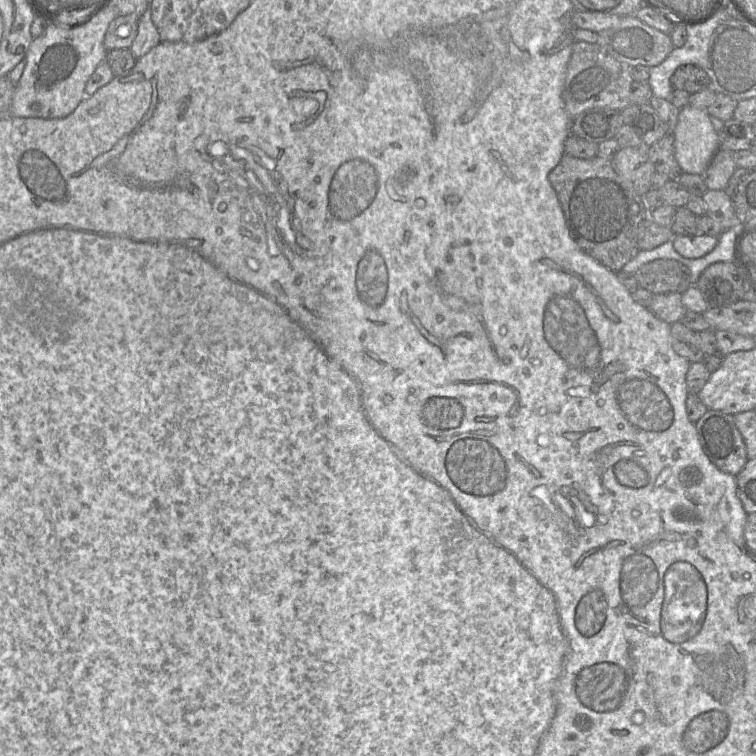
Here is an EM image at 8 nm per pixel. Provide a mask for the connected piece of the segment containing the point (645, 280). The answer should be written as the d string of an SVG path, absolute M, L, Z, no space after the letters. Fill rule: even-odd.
M657 258L634 272L639 288L653 294L683 294L691 284L689 268L675 259Z

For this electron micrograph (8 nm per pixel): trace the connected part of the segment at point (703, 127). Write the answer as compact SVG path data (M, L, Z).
M687 105L680 109L672 132L675 158L683 173L702 175L720 149L720 138L707 110Z

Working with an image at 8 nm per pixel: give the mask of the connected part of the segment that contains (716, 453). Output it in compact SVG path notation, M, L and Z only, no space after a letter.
M718 410L707 412L695 423L701 447L721 471L736 476L747 458L746 446L733 415Z

